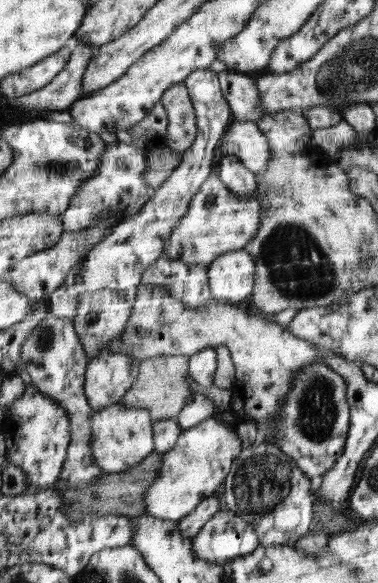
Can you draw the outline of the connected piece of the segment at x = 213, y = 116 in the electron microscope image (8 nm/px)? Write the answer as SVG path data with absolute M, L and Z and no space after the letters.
M210 68L195 70L184 79L190 99L198 118L198 137L194 145L182 154L181 163L173 170L169 179L154 190L151 199L142 206L141 212L131 219L123 219L113 231L95 244L78 265L72 267L65 282L47 297L50 311L55 316L75 320L78 313L77 299L83 292L94 290L118 290L131 294L141 283L143 272L163 256L172 231L178 227L186 214L190 202L217 166L217 150L223 134L233 121L230 104L222 94L218 74Z

